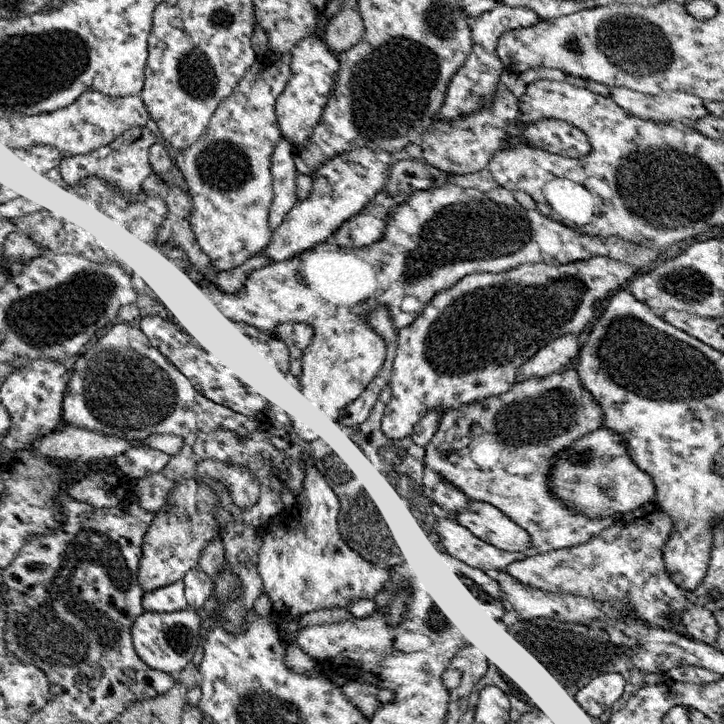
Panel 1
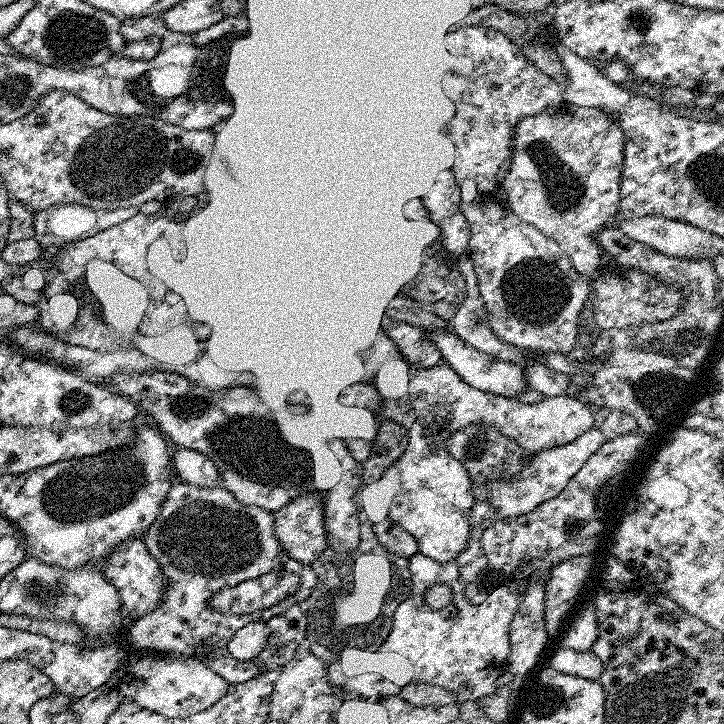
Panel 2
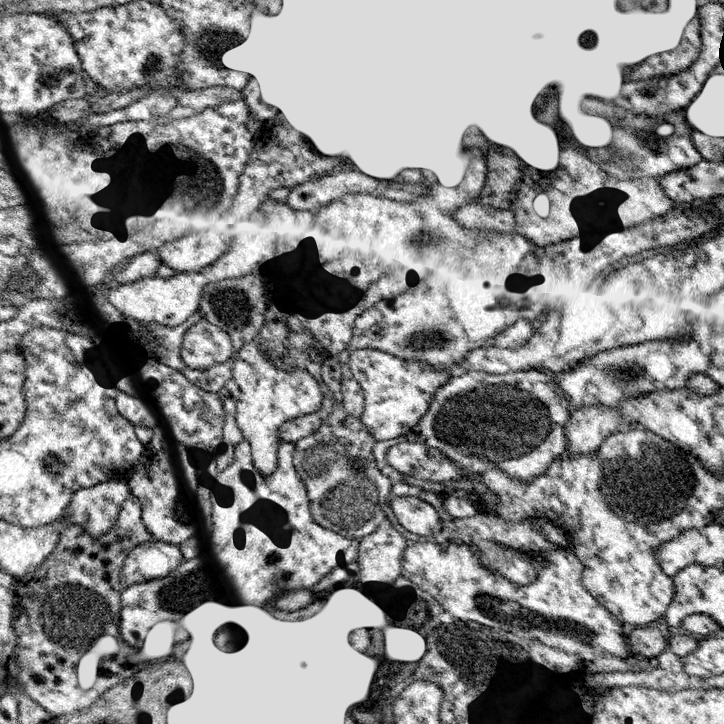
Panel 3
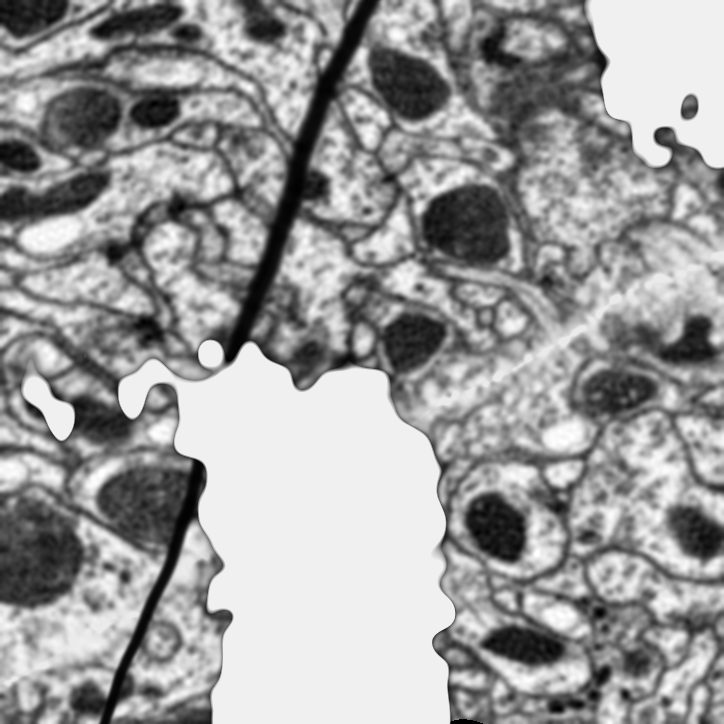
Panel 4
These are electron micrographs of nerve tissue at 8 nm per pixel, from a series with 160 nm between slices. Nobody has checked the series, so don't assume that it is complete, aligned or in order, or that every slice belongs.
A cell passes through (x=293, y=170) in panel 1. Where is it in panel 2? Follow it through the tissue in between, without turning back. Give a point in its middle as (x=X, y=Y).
(x=470, y=325)

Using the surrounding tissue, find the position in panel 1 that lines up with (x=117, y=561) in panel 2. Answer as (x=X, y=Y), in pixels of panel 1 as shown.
(x=640, y=439)

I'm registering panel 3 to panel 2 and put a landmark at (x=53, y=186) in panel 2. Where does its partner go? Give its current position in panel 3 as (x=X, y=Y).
(x=663, y=68)

